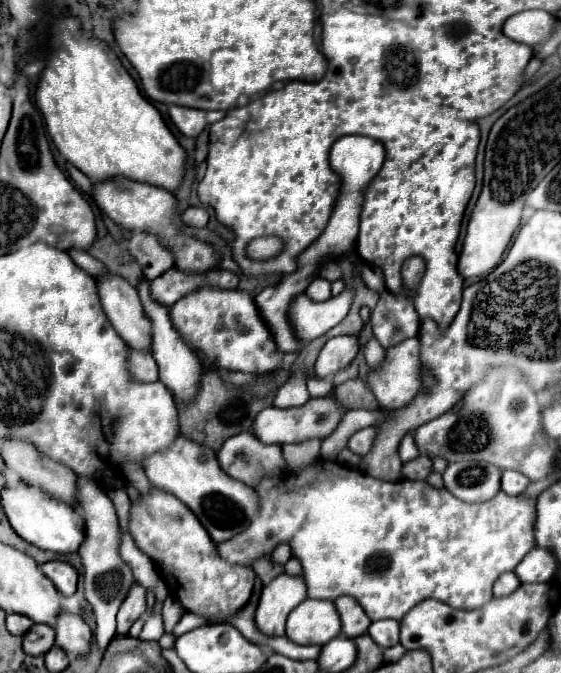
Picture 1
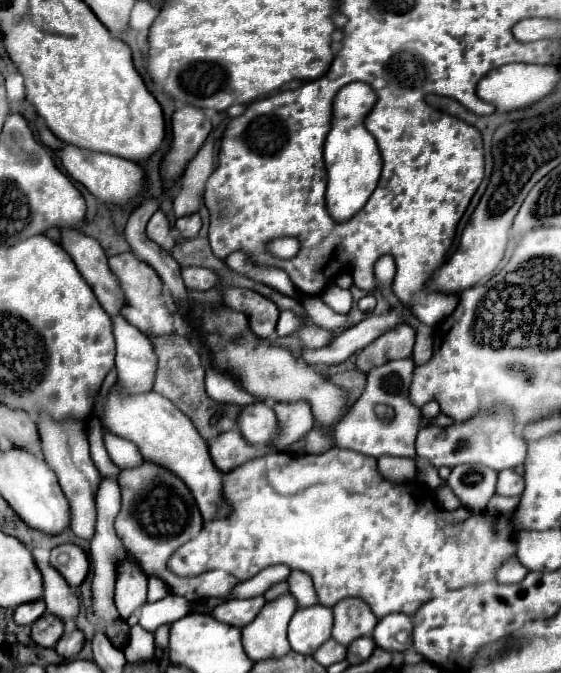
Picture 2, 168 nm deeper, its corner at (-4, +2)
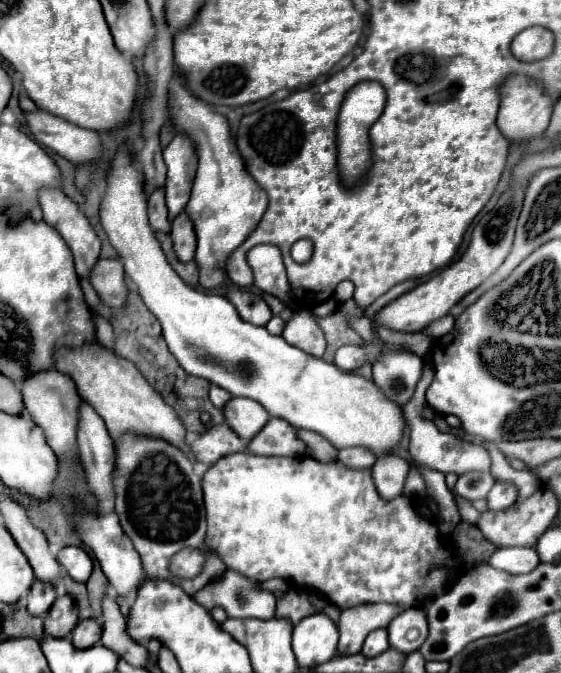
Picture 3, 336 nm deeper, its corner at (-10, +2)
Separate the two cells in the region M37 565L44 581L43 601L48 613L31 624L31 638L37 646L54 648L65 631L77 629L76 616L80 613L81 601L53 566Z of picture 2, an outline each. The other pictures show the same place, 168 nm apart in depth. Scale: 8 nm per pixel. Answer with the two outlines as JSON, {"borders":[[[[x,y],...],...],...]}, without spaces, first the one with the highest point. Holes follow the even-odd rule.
{"borders":[[[[37,565],[44,581],[43,601],[47,612],[64,623],[65,631],[76,630],[76,616],[80,613],[81,601],[75,590],[67,585],[64,577],[53,566]]],[[[45,613],[37,622],[31,624],[32,641],[42,648],[54,648],[63,634],[65,634],[64,623],[50,613]]]]}

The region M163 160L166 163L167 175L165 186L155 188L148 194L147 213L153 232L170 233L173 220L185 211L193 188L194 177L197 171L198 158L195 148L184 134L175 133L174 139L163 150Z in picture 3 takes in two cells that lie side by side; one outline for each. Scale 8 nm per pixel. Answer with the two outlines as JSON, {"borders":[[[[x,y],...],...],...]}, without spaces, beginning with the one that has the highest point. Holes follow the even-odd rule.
{"borders":[[[[179,132],[163,150],[163,160],[167,167],[163,190],[168,220],[172,223],[188,205],[199,163],[191,140]]],[[[163,187],[155,188],[148,194],[147,213],[153,232],[170,233],[171,223],[168,220],[168,209],[165,203]]]]}

